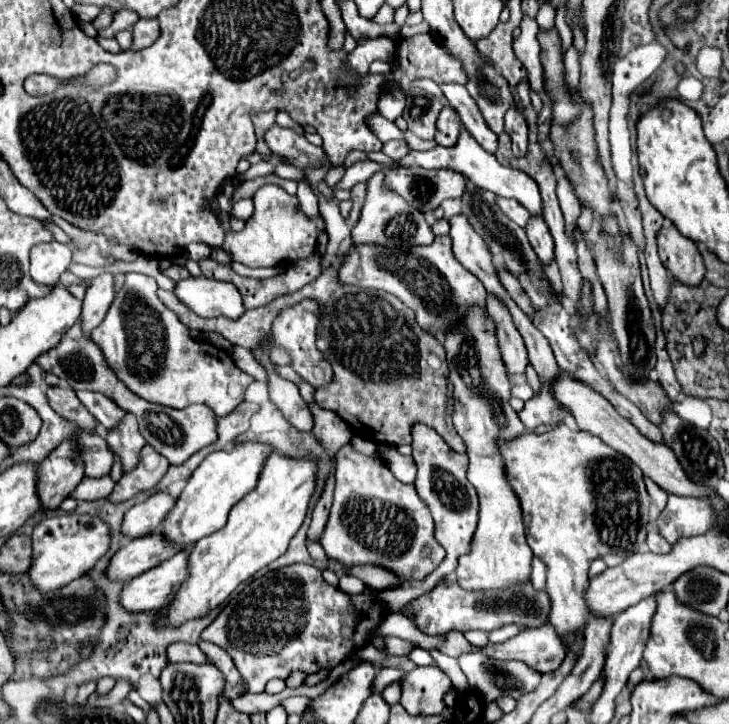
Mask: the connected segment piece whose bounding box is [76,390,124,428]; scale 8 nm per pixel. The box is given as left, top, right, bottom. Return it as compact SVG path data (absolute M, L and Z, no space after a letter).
M78 390L76 396L102 426L114 428L118 424L118 420L122 420L124 412L120 408L116 408L116 404L108 396L100 394L100 392L90 392L90 390Z

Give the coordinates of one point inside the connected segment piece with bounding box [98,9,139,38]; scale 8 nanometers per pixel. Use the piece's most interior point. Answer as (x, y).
(125, 19)

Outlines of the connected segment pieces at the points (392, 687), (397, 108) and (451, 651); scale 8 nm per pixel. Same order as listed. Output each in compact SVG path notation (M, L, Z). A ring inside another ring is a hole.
M392 682L392 684L388 684L388 686L384 688L384 692L382 692L384 700L386 700L390 706L400 702L400 694L402 694L402 684L400 684L400 682Z
M384 88L384 92L380 94L380 104L378 104L378 112L394 122L396 118L402 116L404 112L404 102L406 102L406 96L404 92L400 92L400 88Z
M452 632L452 636L446 636L446 640L436 640L436 636L434 636L434 642L442 644L440 648L436 648L438 652L452 656L452 658L456 658L460 652L468 652L468 650L472 652L474 650L474 646L460 632Z

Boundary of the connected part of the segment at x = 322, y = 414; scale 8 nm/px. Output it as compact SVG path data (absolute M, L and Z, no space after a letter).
M312 406L314 412L314 438L318 444L328 452L328 456L334 456L348 440L352 438L352 430L348 424L332 410L322 410L320 406Z

